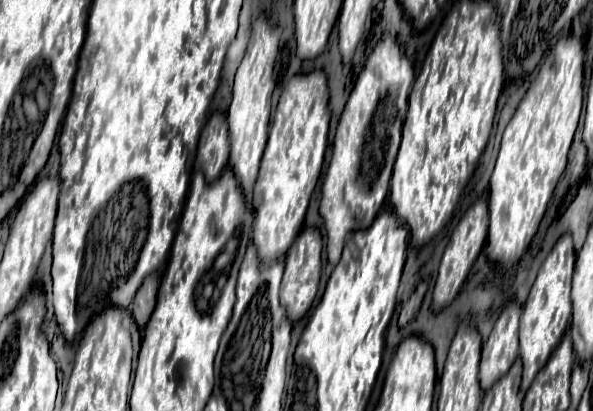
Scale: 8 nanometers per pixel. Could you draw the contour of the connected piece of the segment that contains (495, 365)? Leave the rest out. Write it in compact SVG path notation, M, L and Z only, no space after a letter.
M511 301L499 315L493 325L489 339L483 345L481 355L481 389L487 391L501 375L505 375L519 355L519 341L517 341L517 327L521 317L521 305Z

